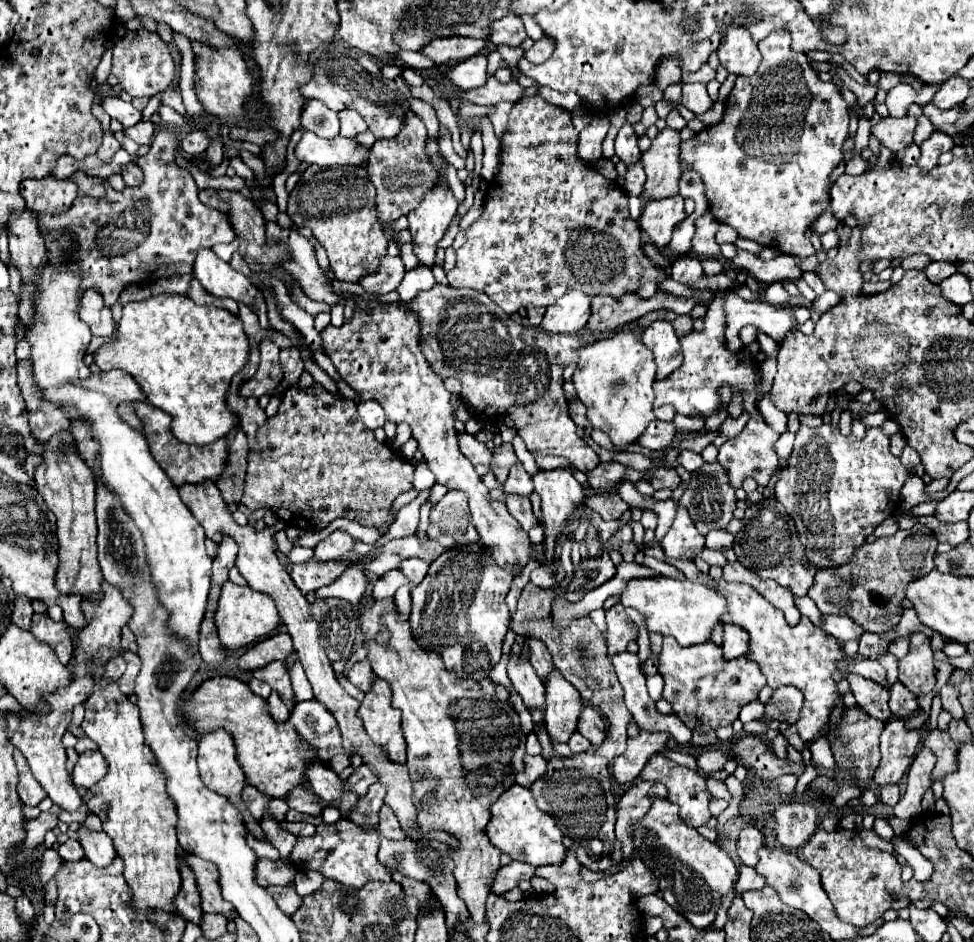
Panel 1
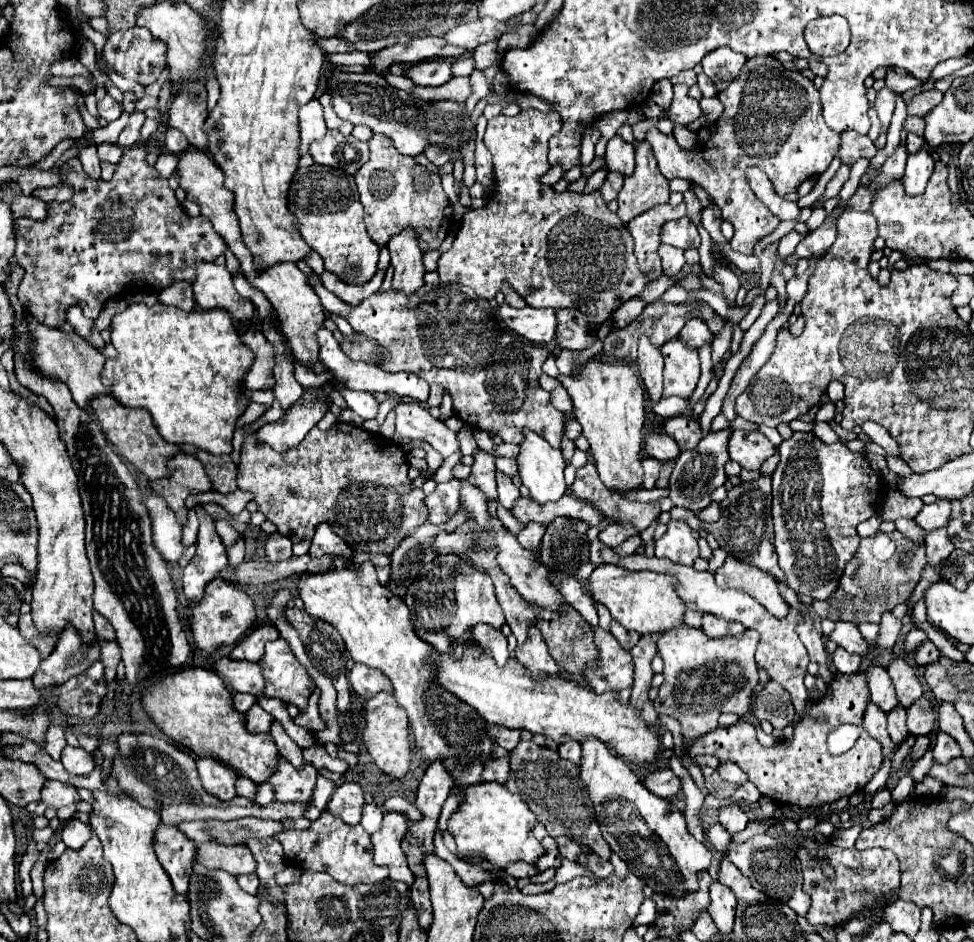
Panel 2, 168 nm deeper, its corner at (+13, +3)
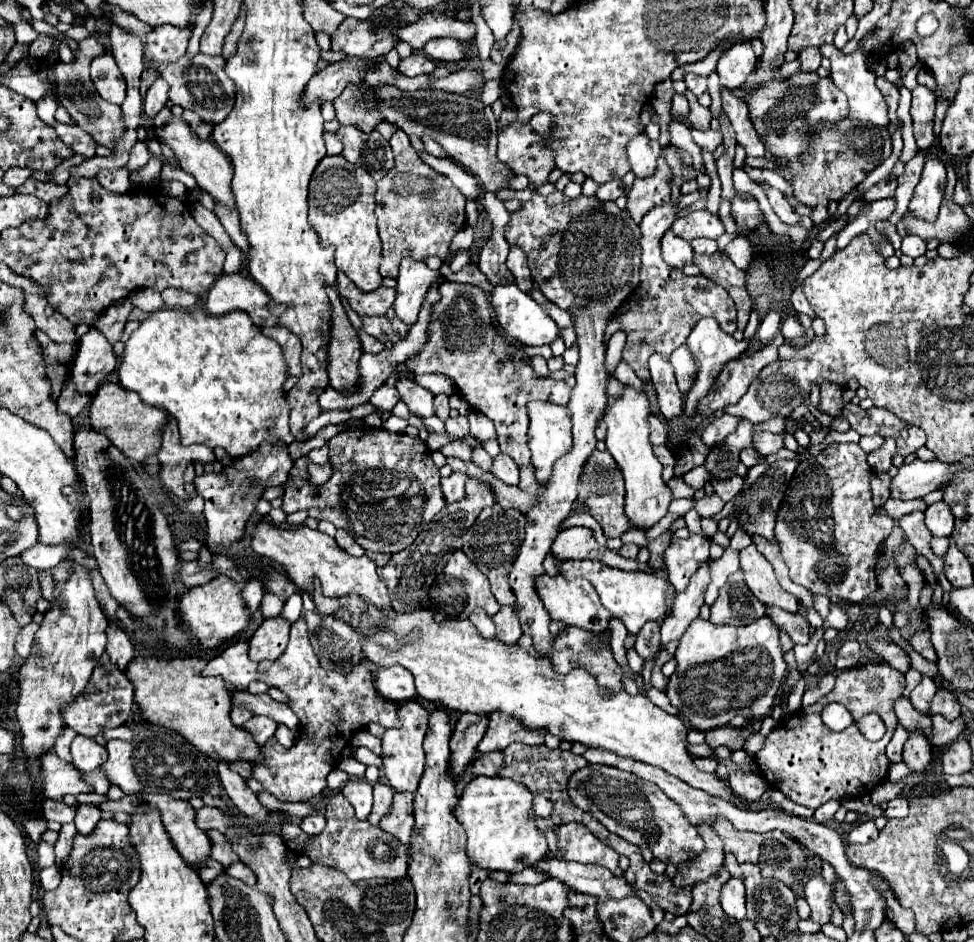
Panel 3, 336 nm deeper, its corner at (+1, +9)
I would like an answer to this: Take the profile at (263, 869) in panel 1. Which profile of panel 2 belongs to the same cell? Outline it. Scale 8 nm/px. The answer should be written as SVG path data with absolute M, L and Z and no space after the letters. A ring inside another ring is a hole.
M203 842L197 848L197 862L209 868L225 870L233 876L255 872L255 858L245 844L221 846L215 842Z

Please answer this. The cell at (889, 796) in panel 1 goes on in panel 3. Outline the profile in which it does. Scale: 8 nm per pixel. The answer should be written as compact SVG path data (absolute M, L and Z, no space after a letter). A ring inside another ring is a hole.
M897 796L897 798L893 798L893 800L887 802L887 806L885 806L885 816L887 816L887 818L907 816L907 810L909 810L909 806L907 806L907 798Z

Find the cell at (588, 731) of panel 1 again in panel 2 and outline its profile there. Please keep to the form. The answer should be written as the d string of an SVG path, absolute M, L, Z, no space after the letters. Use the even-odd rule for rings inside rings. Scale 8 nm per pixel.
M587 738L587 742L581 742L581 748L580 777L593 802L601 836L611 846L611 852L615 852L635 876L643 878L647 886L655 888L655 892L687 896L687 892L697 890L697 872L709 868L711 850L689 834L681 810L673 806L673 802L651 794L631 768L613 756L603 742Z

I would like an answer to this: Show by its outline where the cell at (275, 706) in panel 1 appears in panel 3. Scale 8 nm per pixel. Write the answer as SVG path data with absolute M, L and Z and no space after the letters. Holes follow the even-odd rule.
M253 716L249 722L245 722L245 730L249 730L257 744L265 744L277 730L277 722L267 716Z

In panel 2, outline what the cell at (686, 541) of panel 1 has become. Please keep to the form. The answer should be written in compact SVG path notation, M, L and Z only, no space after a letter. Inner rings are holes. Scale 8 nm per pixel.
M671 520L667 534L655 542L655 556L693 566L693 560L699 556L699 546L691 528L685 522Z

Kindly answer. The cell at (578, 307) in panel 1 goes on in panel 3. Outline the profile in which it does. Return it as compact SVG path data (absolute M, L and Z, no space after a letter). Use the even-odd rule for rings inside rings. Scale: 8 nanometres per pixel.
M515 284L497 286L491 292L491 304L495 310L497 322L505 328L511 342L527 344L527 346L543 346L543 344L551 344L555 338L559 338L561 330L555 324L555 320L551 320L551 316L547 316L547 312L541 310L541 306L531 296L521 292Z

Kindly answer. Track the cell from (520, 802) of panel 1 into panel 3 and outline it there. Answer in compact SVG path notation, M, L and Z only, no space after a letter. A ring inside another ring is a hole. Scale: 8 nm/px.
M501 776L473 778L459 798L455 816L467 832L469 860L485 870L505 870L515 874L543 860L549 852L543 832L535 826L533 794L519 782Z

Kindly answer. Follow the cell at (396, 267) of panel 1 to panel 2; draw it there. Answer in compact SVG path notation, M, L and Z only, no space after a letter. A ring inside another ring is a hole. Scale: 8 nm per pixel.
M323 272L319 280L321 280L321 284L327 286L327 290L331 290L337 298L341 298L343 302L347 302L347 304L351 304L351 306L357 306L359 302L363 302L365 298L369 298L371 294L375 294L375 292L381 288L383 278L385 278L385 272L377 272L371 282L363 284L363 286L351 286L351 284L341 282L335 274Z

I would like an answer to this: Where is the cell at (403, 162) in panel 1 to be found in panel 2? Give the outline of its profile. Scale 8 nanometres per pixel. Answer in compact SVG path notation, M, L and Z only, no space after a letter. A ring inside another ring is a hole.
M373 136L369 140L371 158L355 174L361 204L365 206L367 232L379 248L401 231L411 228L417 234L421 252L429 252L441 246L449 234L449 222L453 220L453 206L441 188L441 178L435 172L419 166L413 158L407 158L395 150L389 138Z

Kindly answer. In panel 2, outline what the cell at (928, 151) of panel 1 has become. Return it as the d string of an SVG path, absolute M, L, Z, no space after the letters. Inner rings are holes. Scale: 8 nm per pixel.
M925 148L919 150L917 154L909 154L907 168L903 174L903 186L909 196L923 194L925 184L927 184L929 176L933 174L933 166L935 166L935 162Z

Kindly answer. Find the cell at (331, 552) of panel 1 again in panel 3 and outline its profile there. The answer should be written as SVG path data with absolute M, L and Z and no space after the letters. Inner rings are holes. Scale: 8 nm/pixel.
M337 530L335 540L337 540L337 544L339 544L345 552L349 552L351 556L363 556L363 554L365 554L365 550L363 550L347 532L343 532L343 530Z

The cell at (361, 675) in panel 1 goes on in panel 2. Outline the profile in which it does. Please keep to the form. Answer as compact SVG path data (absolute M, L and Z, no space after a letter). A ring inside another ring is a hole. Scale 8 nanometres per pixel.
M355 664L351 668L351 672L349 672L349 684L351 684L353 692L359 698L365 698L365 700L373 698L379 692L393 694L389 678L381 670L375 670L375 668L369 668L369 666L363 666L363 664Z

